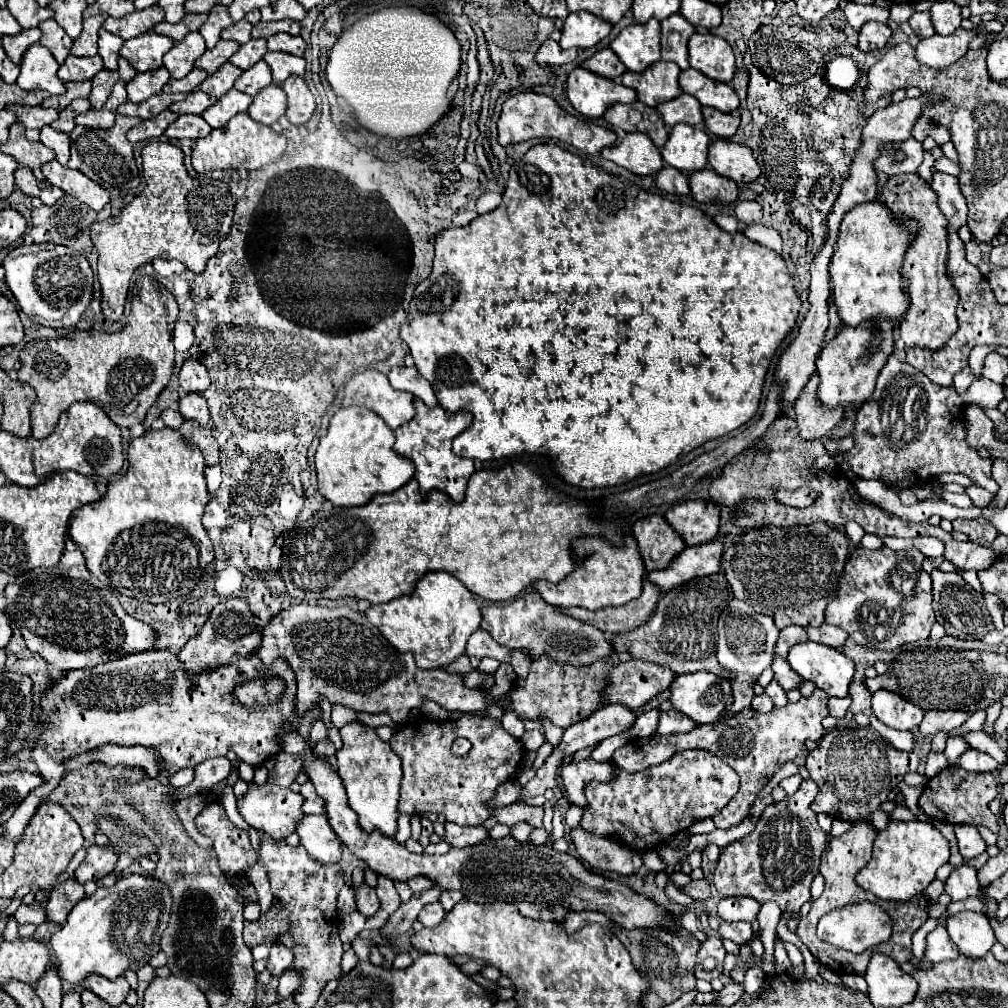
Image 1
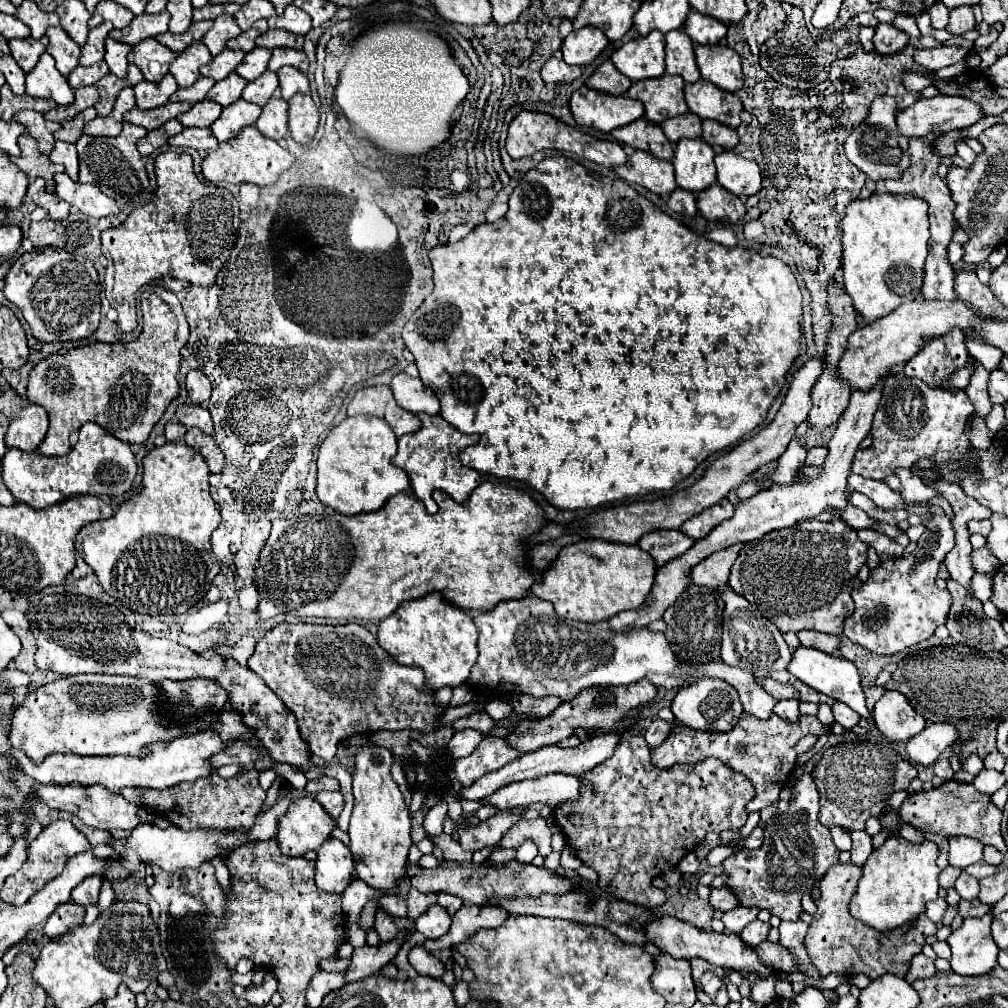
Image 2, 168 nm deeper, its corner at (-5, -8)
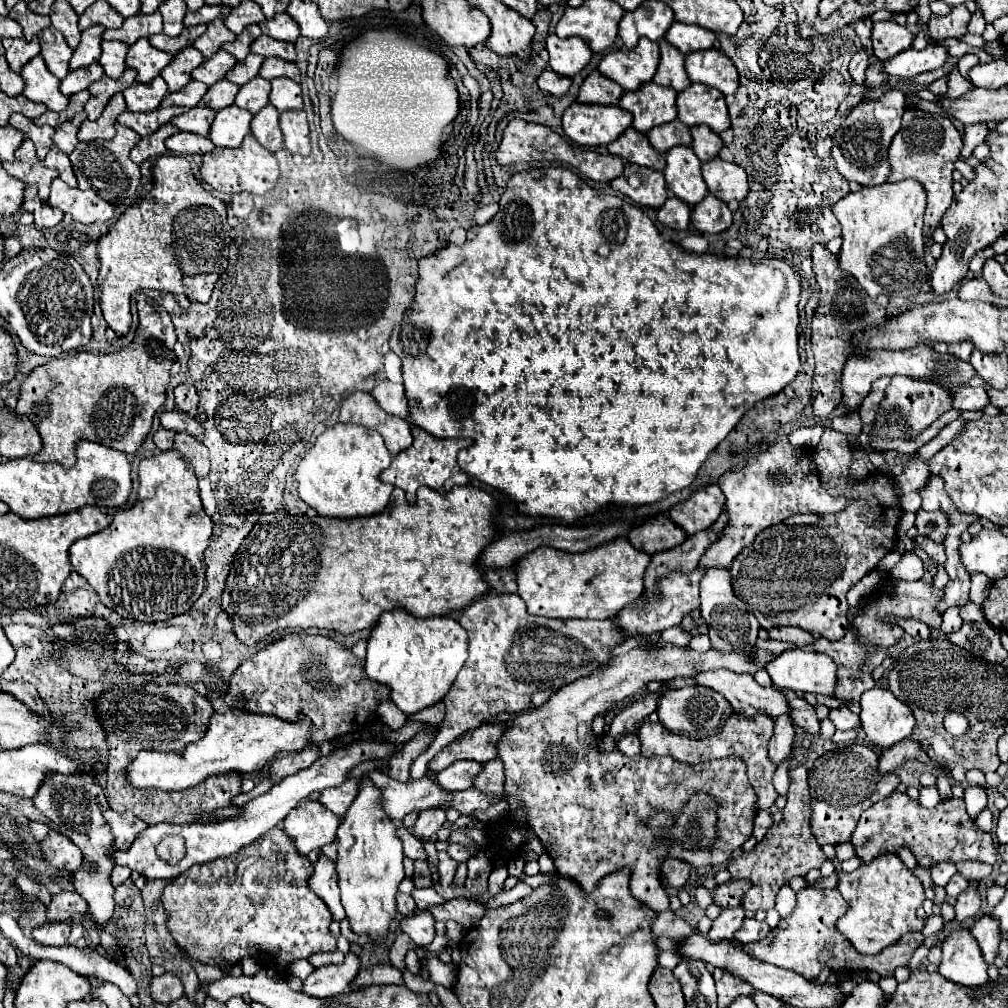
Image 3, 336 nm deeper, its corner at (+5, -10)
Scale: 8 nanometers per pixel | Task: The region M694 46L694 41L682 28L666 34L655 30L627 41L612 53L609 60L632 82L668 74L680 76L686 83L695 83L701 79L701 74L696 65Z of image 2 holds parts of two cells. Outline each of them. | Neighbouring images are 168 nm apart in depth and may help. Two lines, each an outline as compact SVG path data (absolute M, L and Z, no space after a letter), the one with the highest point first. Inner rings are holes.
M680 29L664 34L665 36L665 74L680 76L686 83L701 79L696 65L694 41Z
M659 31L639 36L617 48L609 60L630 81L657 78L665 74L665 36Z

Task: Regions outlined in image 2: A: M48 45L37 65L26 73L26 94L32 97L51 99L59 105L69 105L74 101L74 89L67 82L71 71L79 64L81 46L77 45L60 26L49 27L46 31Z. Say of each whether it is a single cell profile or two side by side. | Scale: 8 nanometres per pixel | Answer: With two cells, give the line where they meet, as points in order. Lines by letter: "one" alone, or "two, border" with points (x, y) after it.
A: two, border (46, 51), (55, 61), (55, 67), (65, 78)

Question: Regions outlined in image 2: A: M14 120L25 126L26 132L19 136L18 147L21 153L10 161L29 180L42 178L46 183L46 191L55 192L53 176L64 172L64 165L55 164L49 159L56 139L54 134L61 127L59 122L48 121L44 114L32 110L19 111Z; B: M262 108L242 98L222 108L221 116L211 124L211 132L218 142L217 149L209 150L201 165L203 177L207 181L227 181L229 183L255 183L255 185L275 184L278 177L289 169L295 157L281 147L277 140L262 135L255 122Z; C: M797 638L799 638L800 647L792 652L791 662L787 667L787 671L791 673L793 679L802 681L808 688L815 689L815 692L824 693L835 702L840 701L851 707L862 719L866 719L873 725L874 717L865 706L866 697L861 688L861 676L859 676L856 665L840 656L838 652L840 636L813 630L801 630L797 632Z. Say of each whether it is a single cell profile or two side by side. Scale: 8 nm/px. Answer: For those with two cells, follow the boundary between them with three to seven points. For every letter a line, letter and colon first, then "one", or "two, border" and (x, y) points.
A: two, border (26, 131), (36, 142), (37, 147), (48, 156)
B: two, border (254, 124), (243, 126), (228, 140), (218, 142)
C: two, border (800, 646), (811, 646), (827, 653), (838, 653)

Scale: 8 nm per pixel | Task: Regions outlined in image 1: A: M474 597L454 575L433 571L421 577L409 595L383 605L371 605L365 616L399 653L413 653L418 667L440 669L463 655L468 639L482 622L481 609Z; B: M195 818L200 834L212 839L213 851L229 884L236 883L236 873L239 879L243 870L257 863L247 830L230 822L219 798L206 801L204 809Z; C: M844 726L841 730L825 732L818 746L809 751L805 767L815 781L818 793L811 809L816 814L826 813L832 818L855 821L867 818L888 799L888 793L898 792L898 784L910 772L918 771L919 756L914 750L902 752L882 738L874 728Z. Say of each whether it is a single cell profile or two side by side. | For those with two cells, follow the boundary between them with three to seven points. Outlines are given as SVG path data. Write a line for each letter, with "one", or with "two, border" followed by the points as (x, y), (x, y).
A: one
B: one
C: one

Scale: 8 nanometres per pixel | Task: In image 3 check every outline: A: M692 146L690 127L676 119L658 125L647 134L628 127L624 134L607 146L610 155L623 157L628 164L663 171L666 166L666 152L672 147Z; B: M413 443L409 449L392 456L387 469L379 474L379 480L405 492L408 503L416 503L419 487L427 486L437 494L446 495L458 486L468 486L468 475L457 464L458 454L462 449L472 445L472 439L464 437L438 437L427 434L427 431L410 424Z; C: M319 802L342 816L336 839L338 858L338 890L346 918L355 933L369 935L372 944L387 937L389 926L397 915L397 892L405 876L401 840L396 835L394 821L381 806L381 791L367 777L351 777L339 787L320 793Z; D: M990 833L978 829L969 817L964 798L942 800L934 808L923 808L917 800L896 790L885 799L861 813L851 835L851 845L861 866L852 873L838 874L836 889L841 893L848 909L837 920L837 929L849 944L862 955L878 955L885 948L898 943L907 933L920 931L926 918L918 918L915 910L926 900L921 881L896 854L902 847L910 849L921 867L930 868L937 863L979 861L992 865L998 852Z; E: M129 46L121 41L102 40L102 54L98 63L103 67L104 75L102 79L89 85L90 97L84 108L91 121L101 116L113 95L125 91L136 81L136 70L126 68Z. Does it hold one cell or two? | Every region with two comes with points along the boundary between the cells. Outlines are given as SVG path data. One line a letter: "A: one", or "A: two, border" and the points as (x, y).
A: two, border (646, 134), (648, 142), (665, 154)
B: one
C: two, border (363, 777), (358, 782), (357, 793), (342, 816)
D: two, border (895, 854), (883, 852), (861, 866)
E: two, border (126, 68), (116, 78), (110, 78), (104, 74)

